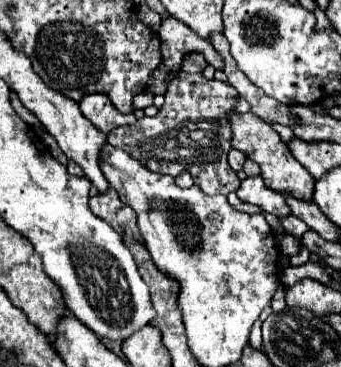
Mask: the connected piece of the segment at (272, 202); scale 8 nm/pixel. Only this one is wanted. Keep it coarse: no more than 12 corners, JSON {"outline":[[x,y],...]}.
{"outline":[[246,177],[236,191],[242,201],[282,217],[290,215],[284,197],[264,185]]}

